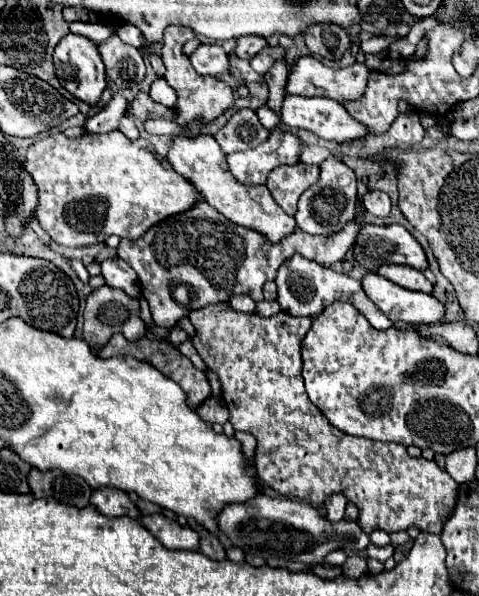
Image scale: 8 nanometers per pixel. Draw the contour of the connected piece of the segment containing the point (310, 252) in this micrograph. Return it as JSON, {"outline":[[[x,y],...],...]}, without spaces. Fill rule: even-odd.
{"outline":[[[201,200],[191,210],[169,216],[155,224],[139,240],[121,240],[117,256],[137,272],[155,324],[161,328],[171,328],[183,316],[189,316],[189,312],[209,304],[227,302],[235,294],[247,294],[255,302],[263,300],[263,284],[269,278],[275,278],[287,256],[299,253],[307,260],[315,260],[327,266],[341,262],[355,240],[361,216],[363,208],[359,204],[359,212],[353,224],[347,224],[347,228],[335,236],[327,238],[303,234],[297,228],[279,244],[271,244],[267,238],[263,238],[263,234],[255,234],[249,228],[233,224]],[[173,300],[177,304],[173,304]]]}

